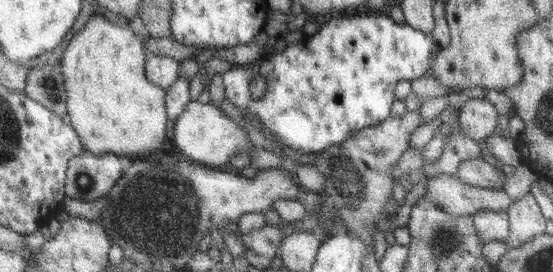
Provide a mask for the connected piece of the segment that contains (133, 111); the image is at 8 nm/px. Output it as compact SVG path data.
M91 17L81 33L69 41L63 59L59 61L61 74L65 76L67 122L77 130L87 152L98 155L115 153L131 162L159 151L165 141L169 127L166 105L163 105L166 89L153 85L145 75L147 51L142 39L143 35L135 35L132 31L129 21L116 24L104 17Z

